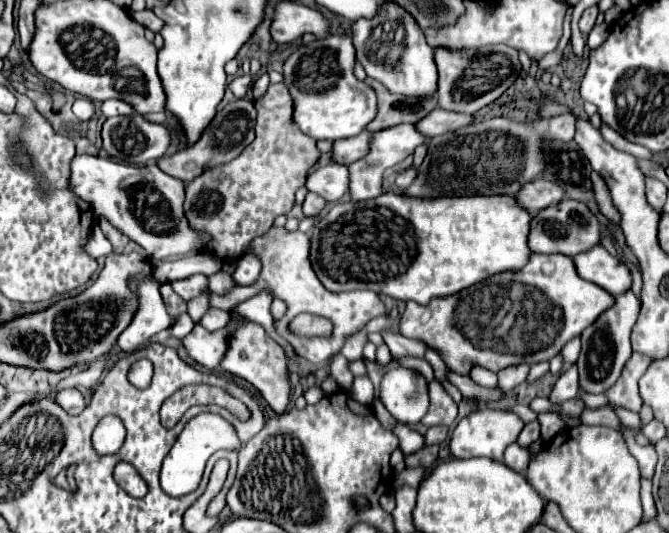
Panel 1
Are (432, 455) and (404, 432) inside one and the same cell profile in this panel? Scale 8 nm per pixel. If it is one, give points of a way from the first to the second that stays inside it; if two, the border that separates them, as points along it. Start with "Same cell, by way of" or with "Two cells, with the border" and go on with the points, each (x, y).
Two cells, with the border (405, 456), (417, 453), (420, 449), (423, 449), (427, 444)

